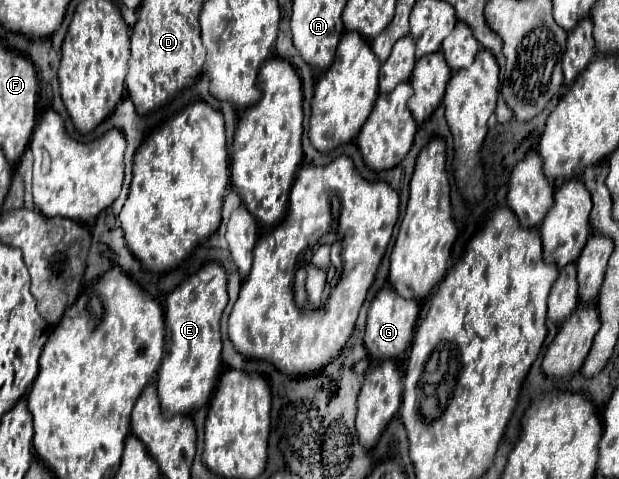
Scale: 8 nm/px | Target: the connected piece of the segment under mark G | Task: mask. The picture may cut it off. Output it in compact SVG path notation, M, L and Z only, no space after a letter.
M387 283L371 301L369 313L367 313L367 329L365 329L365 347L373 359L397 359L407 349L413 327L419 313L419 301L415 297L405 299L395 291L391 283Z

